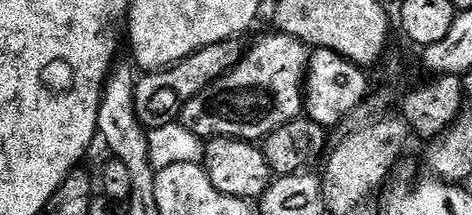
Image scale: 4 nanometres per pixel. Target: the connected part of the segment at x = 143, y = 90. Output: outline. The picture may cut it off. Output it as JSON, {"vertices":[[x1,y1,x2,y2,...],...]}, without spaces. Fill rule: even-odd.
{"vertices":[[227,39,197,50,190,57,169,65,166,69,145,72,135,82,135,109,140,124,153,131,159,125,174,120,175,117,177,120,185,102,194,99,203,89,210,88,220,77,231,72,244,57,245,52,246,45,242,42]]}

